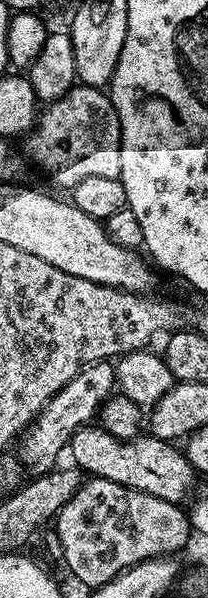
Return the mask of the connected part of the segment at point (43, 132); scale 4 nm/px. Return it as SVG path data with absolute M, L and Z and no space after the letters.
M75 85L63 97L48 104L40 112L35 126L28 132L24 140L24 154L37 167L42 167L59 186L71 189L79 181L87 177L121 178L121 126L117 111L113 108L113 101L108 94L99 87Z

